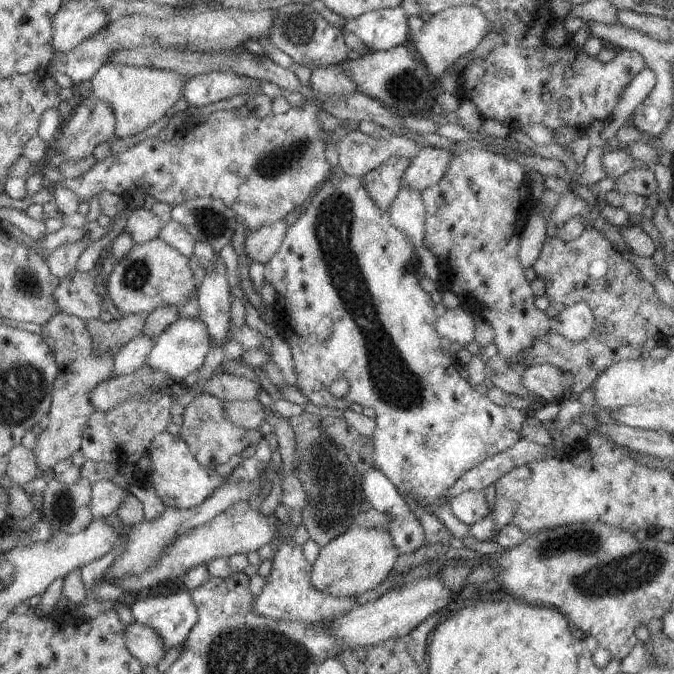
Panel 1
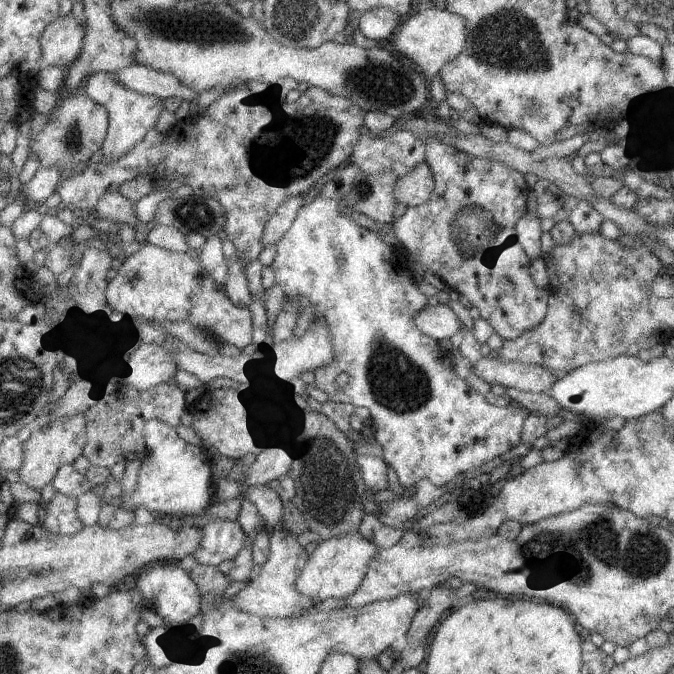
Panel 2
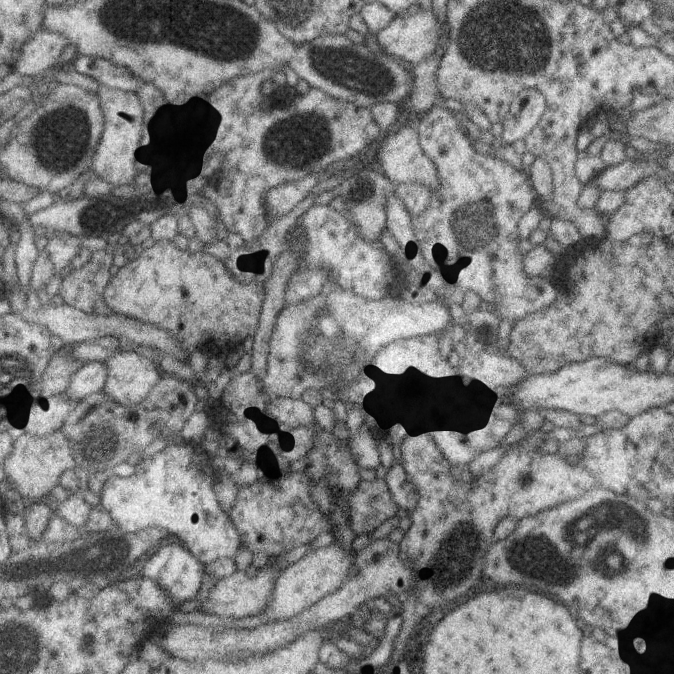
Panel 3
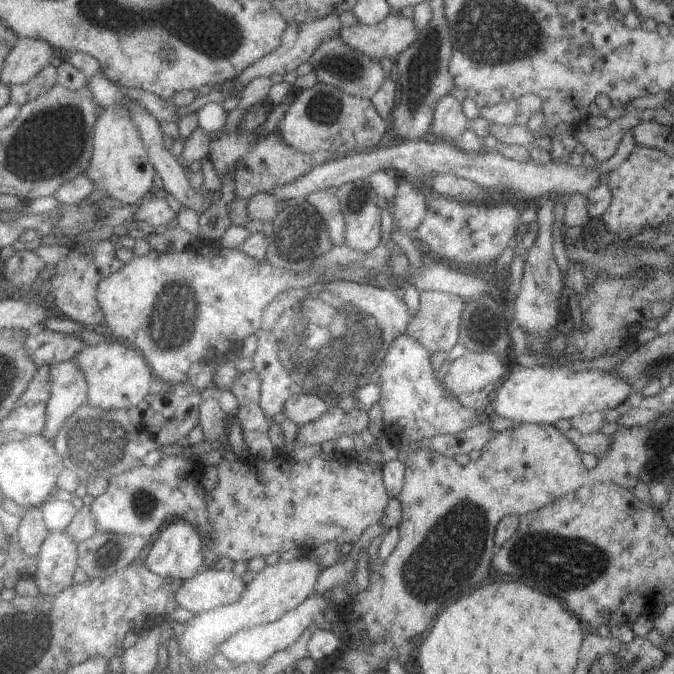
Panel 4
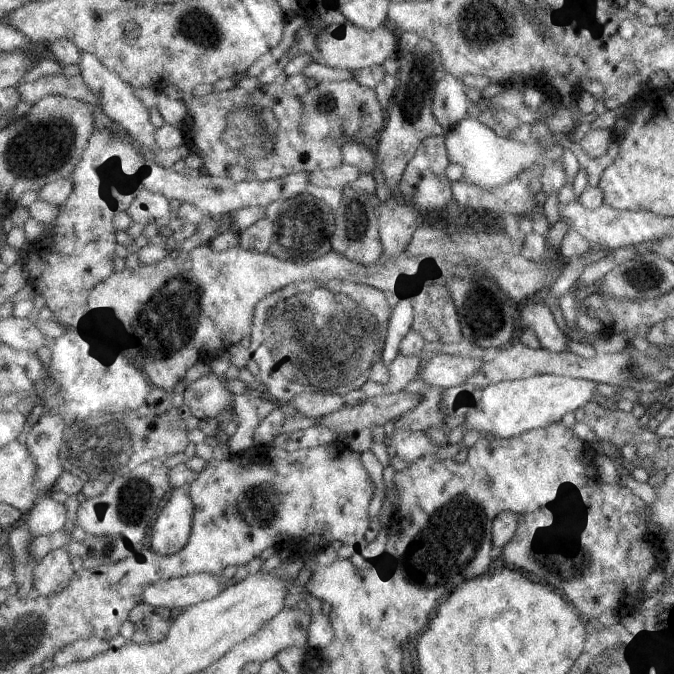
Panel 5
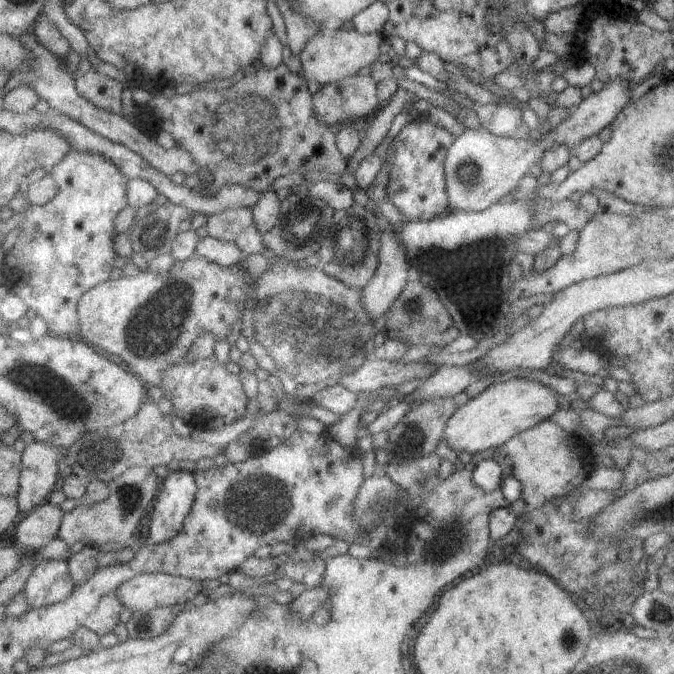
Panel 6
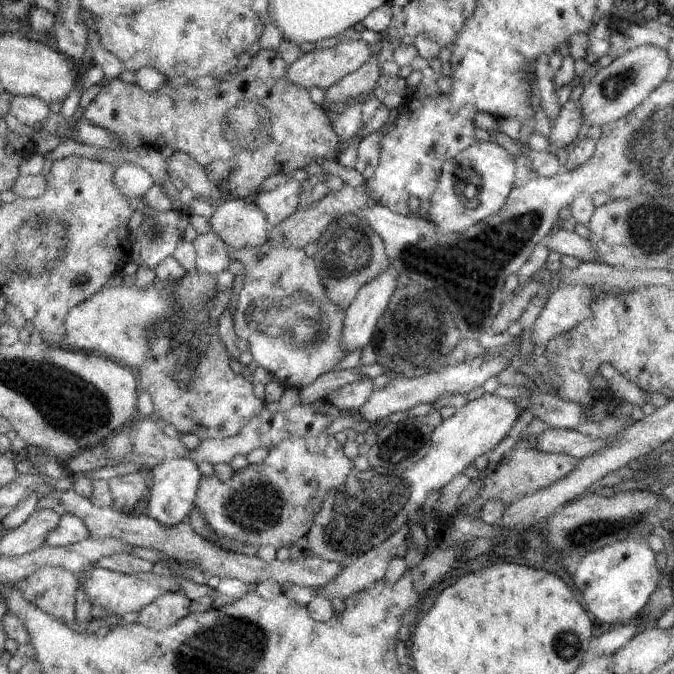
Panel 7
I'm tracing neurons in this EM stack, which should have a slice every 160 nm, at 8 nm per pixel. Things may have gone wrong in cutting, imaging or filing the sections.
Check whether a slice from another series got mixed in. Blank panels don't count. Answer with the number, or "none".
none

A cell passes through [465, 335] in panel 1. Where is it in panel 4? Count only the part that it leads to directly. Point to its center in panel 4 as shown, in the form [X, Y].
[327, 340]

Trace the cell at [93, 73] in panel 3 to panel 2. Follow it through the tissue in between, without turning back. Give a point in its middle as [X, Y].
[137, 78]

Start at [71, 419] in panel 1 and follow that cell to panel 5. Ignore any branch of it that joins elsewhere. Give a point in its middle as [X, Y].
[7, 475]

